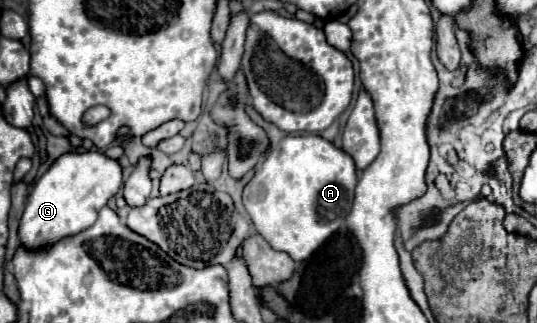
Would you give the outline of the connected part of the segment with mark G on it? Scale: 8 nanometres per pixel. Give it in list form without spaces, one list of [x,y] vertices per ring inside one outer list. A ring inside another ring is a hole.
[[[67,152],[37,180],[19,222],[19,244],[27,250],[47,248],[67,236],[79,234],[95,224],[97,212],[123,186],[123,172],[117,160],[101,152]]]

